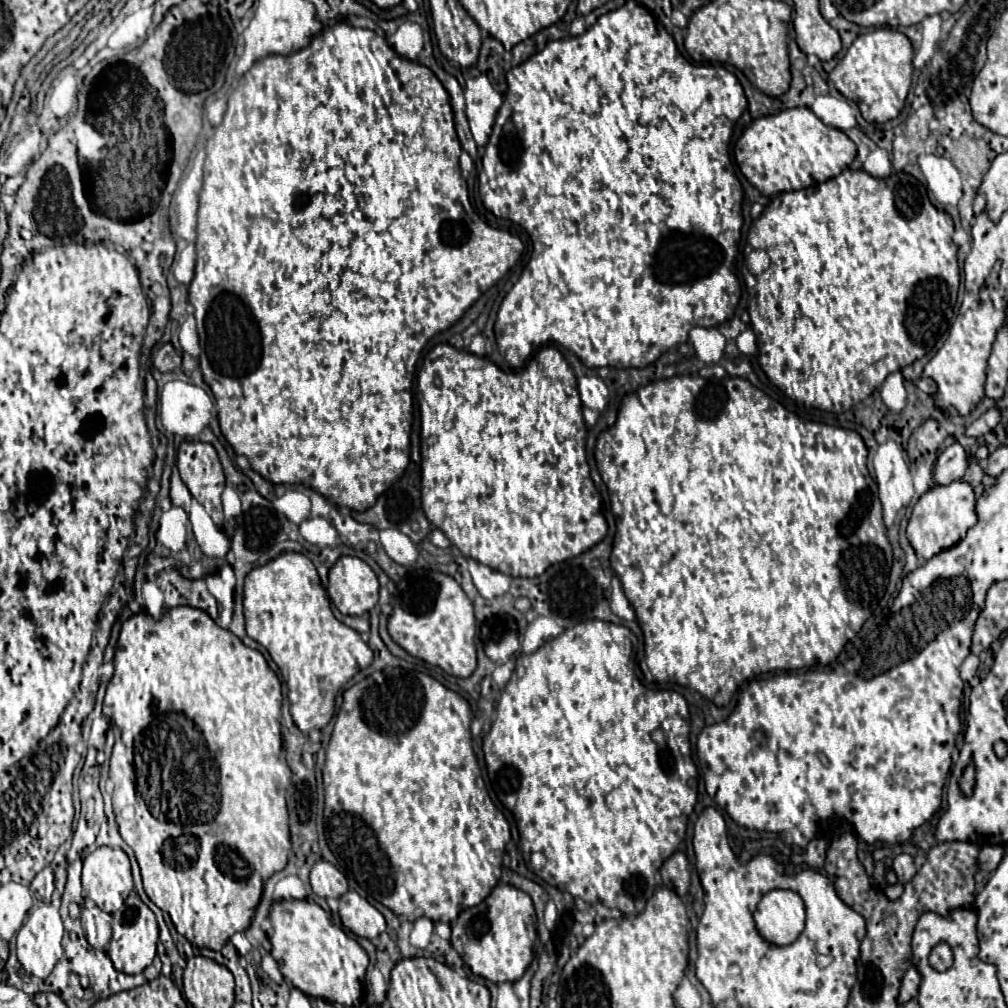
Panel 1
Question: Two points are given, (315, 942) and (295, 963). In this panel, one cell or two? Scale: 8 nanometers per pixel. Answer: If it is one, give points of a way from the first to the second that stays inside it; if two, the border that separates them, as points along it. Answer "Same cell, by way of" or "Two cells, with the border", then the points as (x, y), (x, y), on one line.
Same cell, by way of (306, 954)

